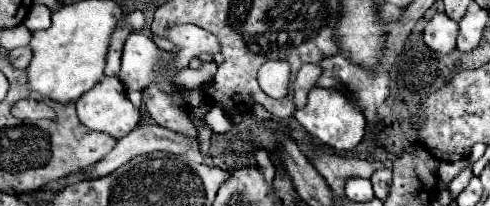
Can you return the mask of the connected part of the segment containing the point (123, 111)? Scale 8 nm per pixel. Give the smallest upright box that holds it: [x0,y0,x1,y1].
[76,75,140,139]

